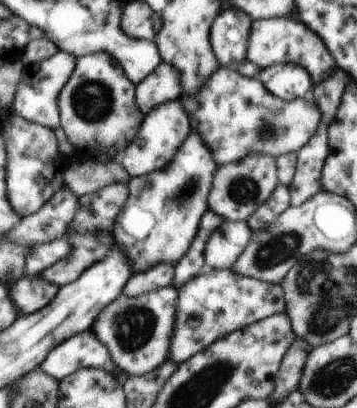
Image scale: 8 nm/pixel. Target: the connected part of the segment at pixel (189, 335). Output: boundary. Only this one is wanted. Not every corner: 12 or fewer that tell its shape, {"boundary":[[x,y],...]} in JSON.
{"boundary":[[206,270],[177,290],[169,358],[283,313],[281,282]]}

